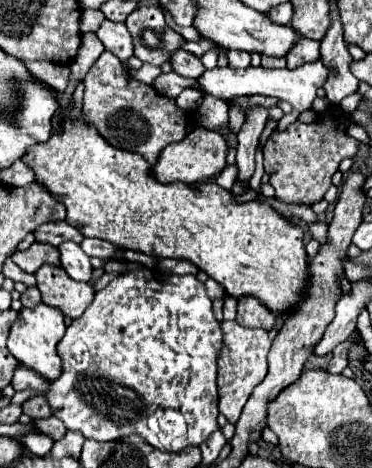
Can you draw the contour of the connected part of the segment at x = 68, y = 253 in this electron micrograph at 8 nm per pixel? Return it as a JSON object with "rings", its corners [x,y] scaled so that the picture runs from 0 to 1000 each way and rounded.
{"rings":[[[175,515],[159,524],[164,536],[164,571],[180,579],[185,592],[196,592],[202,600],[239,600],[250,571],[245,571],[245,553],[218,536],[218,524],[196,519],[196,515]]]}

